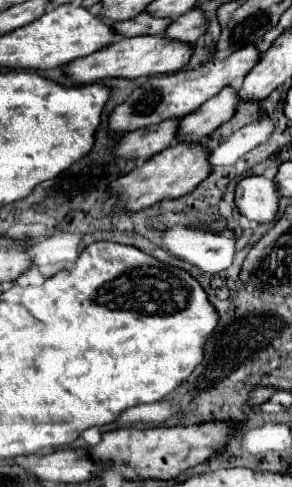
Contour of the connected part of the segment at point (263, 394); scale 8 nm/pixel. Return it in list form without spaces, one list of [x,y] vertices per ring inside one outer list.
[[[257,387],[253,393],[251,393],[251,399],[249,399],[249,405],[263,405],[265,401],[271,399],[271,395],[275,393],[273,387]]]

